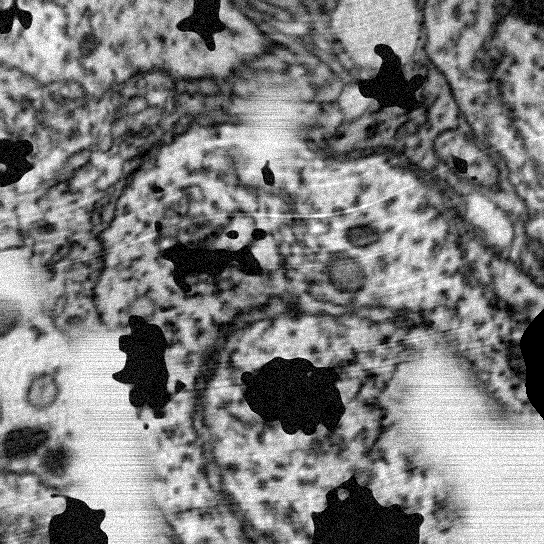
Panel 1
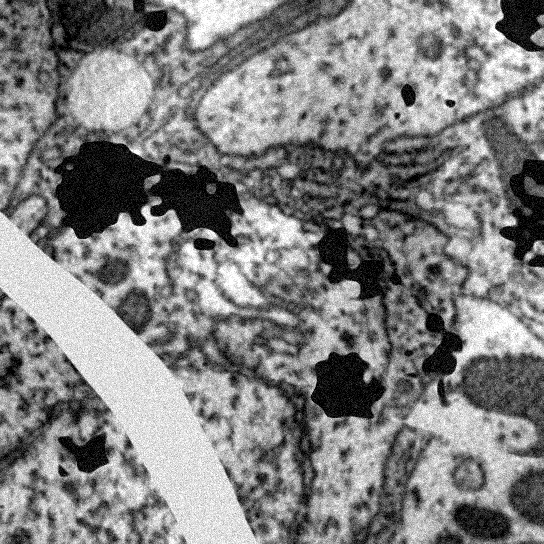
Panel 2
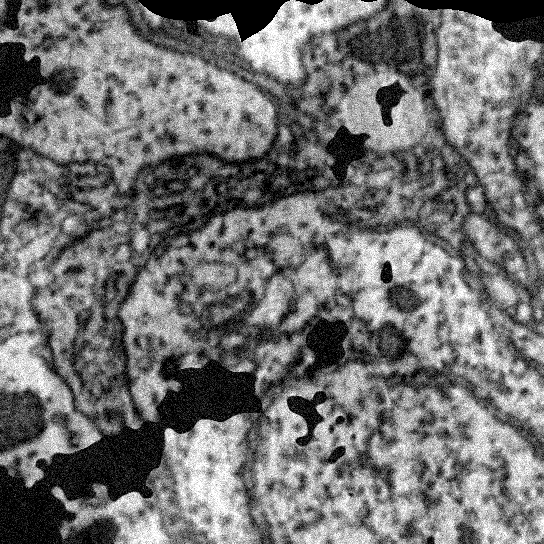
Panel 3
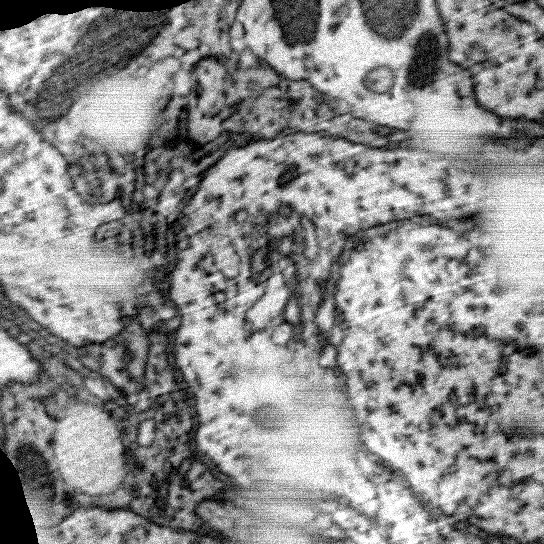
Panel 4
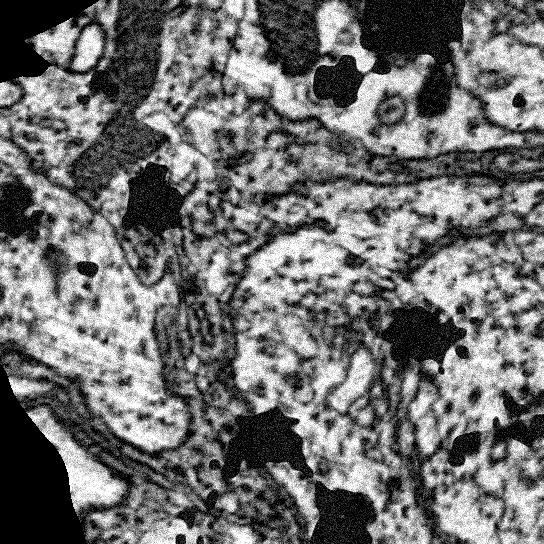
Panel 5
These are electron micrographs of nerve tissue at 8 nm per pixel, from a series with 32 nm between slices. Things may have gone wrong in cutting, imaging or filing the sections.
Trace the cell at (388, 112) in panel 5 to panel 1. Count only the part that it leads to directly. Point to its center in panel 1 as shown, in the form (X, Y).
(42, 391)

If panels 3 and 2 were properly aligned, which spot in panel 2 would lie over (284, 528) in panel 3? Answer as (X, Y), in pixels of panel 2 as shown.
(280, 530)

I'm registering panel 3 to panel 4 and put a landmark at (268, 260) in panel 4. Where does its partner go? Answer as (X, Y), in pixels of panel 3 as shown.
(236, 317)

